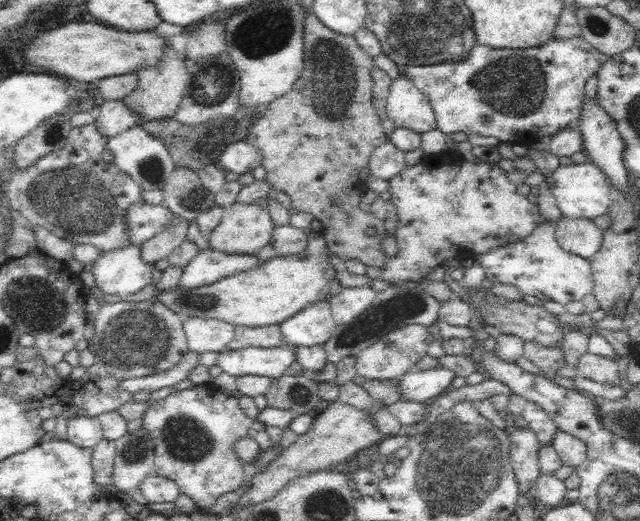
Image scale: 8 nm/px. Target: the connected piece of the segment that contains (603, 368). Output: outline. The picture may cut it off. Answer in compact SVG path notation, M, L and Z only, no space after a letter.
M587 351L579 359L577 370L580 377L594 382L620 384L617 363L611 360L610 356L607 358Z

